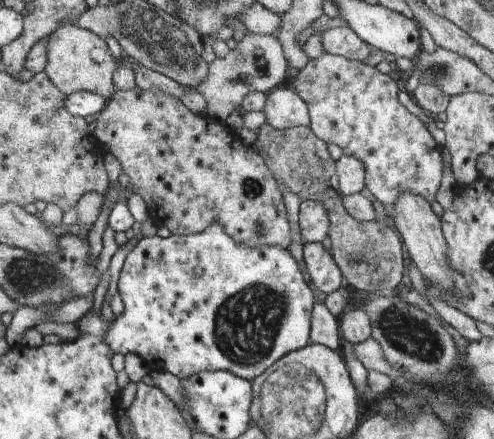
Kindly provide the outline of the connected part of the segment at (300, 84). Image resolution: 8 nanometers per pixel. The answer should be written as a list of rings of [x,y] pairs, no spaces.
[[[324,52],[316,59],[310,59],[308,64],[299,70],[293,78],[292,87],[307,103],[312,132],[329,144],[337,144],[344,155],[353,155],[366,167],[366,188],[383,205],[395,204],[400,194],[412,192],[420,194],[428,202],[434,202],[436,192],[442,182],[442,156],[436,140],[418,120],[398,101],[398,86],[389,75],[378,71],[376,67],[364,62],[352,61],[342,56]]]

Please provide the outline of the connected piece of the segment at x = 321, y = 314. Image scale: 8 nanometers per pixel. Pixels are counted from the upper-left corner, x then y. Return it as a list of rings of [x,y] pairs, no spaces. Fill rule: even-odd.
[[[326,303],[316,305],[311,336],[314,344],[321,344],[332,350],[341,349],[342,330],[340,319],[328,310]]]

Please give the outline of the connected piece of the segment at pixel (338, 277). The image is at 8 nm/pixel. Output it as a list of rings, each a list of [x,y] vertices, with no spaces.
[[[307,242],[303,246],[303,258],[316,288],[324,294],[335,293],[342,284],[342,271],[330,250],[322,242]]]

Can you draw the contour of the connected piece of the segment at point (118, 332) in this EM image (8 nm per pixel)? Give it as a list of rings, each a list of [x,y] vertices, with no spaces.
[[[220,224],[208,226],[207,229],[204,229],[204,232],[195,235],[170,235],[167,238],[156,235],[152,238],[138,240],[135,248],[126,256],[117,285],[124,303],[124,312],[122,312],[122,316],[114,319],[112,328],[104,336],[107,339],[108,346],[117,353],[120,352],[120,354],[137,354],[147,367],[158,371],[171,372],[179,379],[188,378],[188,376],[204,372],[204,370],[222,370],[231,371],[232,374],[252,381],[264,374],[282,356],[301,350],[309,344],[308,334],[310,334],[310,314],[312,314],[312,306],[314,306],[314,294],[308,288],[304,276],[300,274],[296,260],[290,256],[288,248],[272,246],[272,244],[258,246],[258,248],[244,246],[242,242],[237,243]]]

